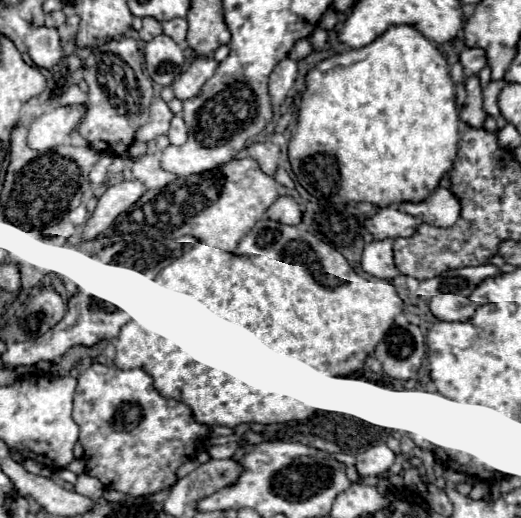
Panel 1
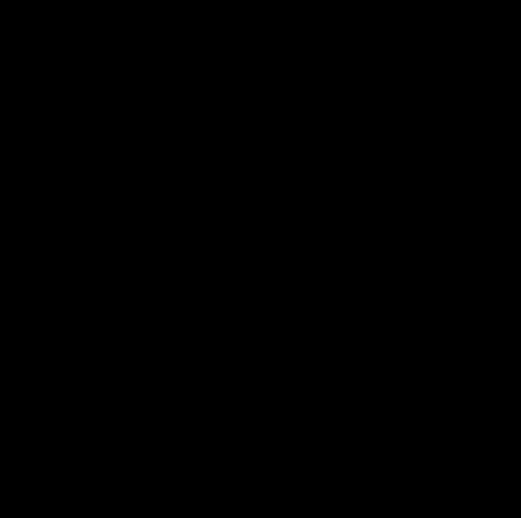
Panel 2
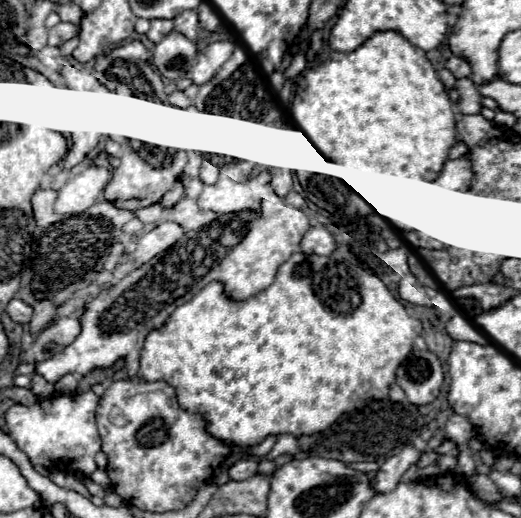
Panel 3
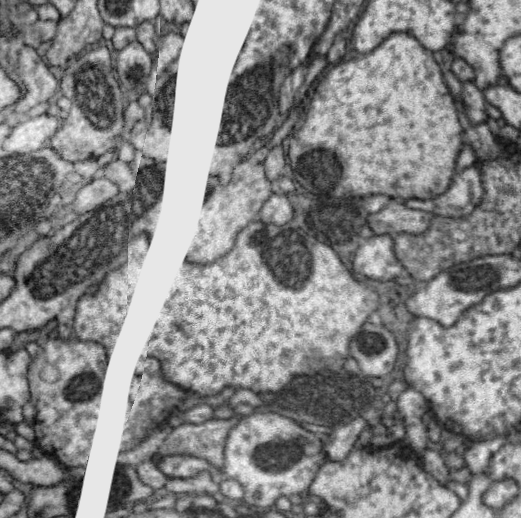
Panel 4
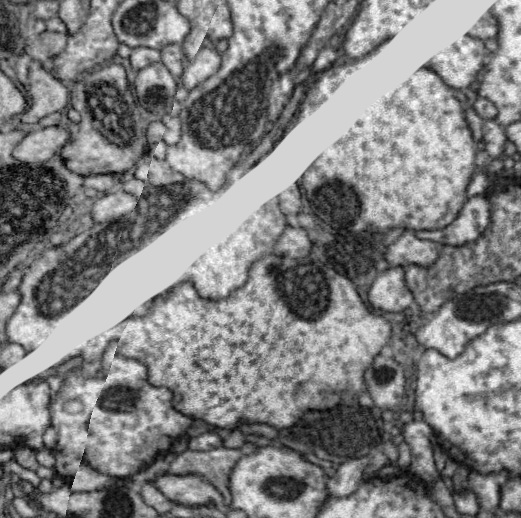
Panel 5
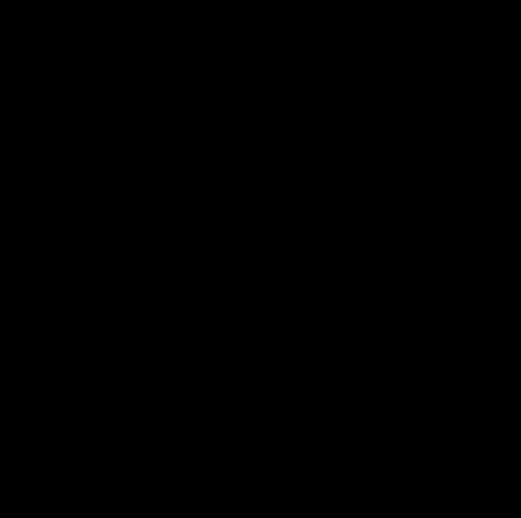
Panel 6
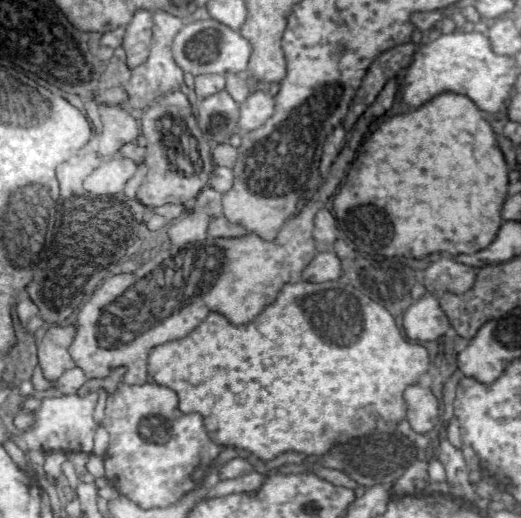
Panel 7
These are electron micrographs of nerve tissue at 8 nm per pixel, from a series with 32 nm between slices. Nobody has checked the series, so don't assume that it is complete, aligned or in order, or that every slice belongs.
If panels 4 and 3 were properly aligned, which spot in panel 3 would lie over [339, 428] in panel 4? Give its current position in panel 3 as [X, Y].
[384, 464]

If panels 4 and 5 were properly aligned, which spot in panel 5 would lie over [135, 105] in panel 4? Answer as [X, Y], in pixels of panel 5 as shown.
[157, 124]

